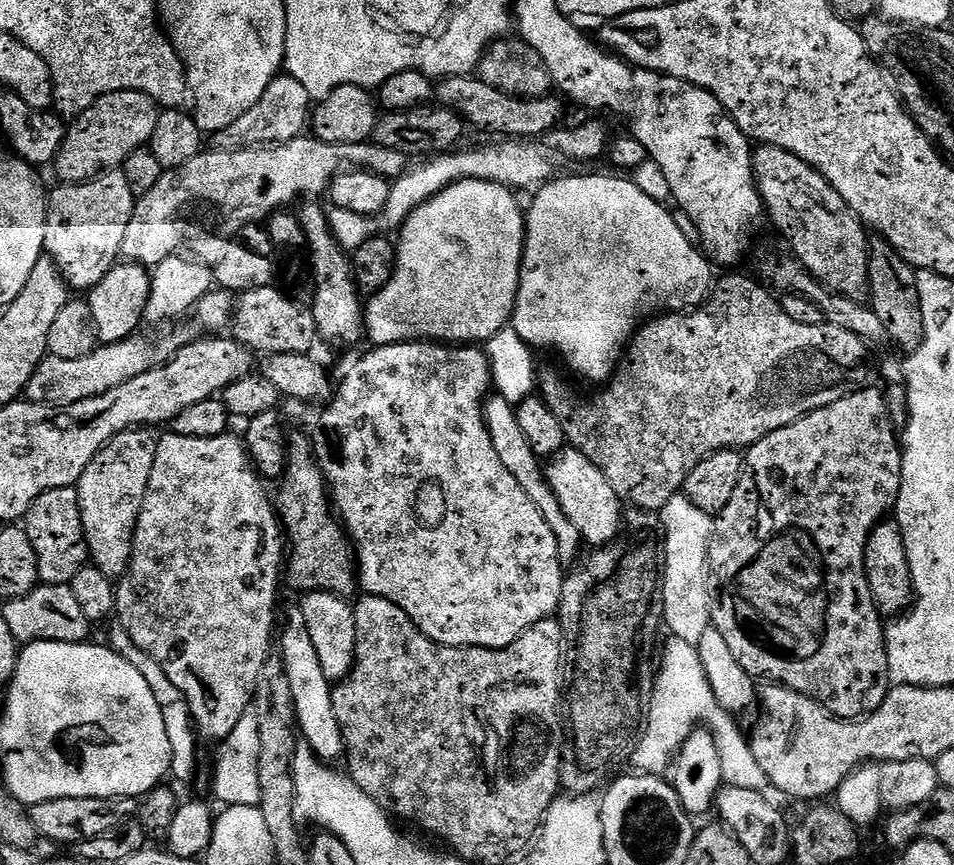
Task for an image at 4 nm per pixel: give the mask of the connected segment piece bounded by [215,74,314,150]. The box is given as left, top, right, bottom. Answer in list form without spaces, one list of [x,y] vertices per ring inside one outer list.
[[[277,74],[266,86],[266,94],[246,110],[246,114],[235,117],[216,136],[215,147],[220,150],[234,148],[258,148],[289,144],[299,136],[305,135],[310,124],[310,109],[314,101],[306,94],[306,86],[287,74]]]

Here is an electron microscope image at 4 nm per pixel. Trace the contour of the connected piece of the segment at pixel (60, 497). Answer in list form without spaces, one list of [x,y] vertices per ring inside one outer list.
[[[75,487],[46,490],[46,494],[39,496],[30,506],[22,526],[34,545],[34,554],[38,554],[40,584],[71,585],[74,574],[89,563],[80,499]]]

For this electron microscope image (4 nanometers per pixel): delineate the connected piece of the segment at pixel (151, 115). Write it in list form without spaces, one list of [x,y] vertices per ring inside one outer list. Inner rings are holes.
[[[111,92],[98,98],[81,116],[67,125],[60,155],[54,168],[60,171],[64,184],[82,184],[105,172],[123,169],[134,150],[151,145],[154,126],[158,126],[161,109],[141,92]]]

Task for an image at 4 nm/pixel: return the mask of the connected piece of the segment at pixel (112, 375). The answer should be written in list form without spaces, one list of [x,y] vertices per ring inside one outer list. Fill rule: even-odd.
[[[137,334],[117,344],[97,346],[90,354],[86,354],[86,358],[58,358],[49,354],[34,370],[26,396],[34,404],[51,404],[53,408],[70,406],[74,402],[82,402],[86,398],[106,394],[106,390],[114,390],[114,386],[122,386],[122,382],[130,382],[130,378],[138,378],[138,374],[146,374],[146,370],[157,367],[157,364],[156,352],[144,334]]]

